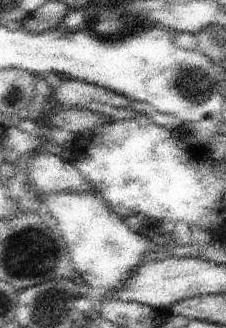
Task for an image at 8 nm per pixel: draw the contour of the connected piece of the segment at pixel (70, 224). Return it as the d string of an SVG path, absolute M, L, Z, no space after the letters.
M95 189L87 193L50 193L39 198L58 221L58 229L70 247L74 267L90 287L103 288L106 292L122 288L154 249L144 235L134 233L124 223Z

